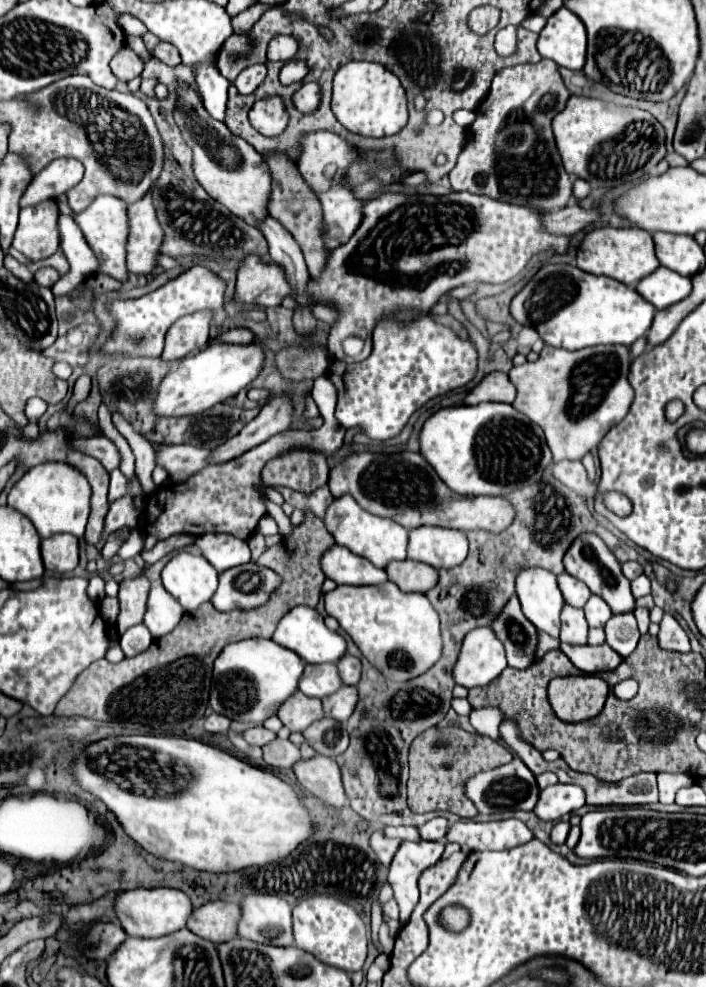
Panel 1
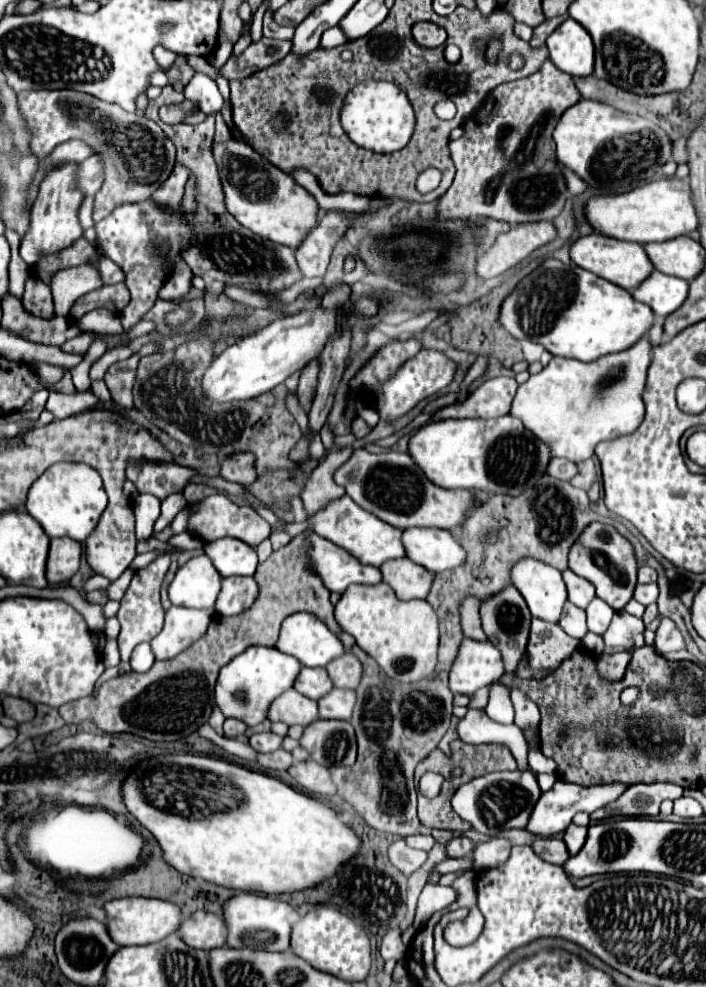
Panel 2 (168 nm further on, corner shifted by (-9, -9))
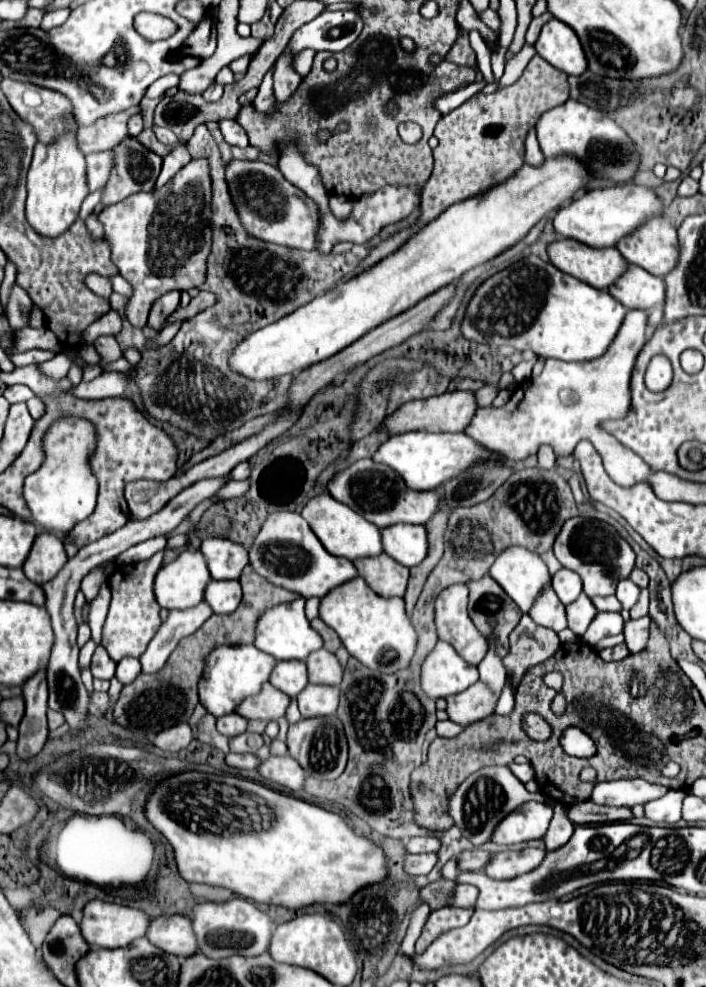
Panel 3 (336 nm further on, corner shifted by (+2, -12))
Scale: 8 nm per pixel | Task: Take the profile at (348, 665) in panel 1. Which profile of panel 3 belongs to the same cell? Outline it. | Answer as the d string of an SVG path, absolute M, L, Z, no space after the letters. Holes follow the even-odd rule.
M328 650L312 652L306 660L308 666L308 680L312 684L326 684L326 686L340 686L342 682L342 666L338 658Z

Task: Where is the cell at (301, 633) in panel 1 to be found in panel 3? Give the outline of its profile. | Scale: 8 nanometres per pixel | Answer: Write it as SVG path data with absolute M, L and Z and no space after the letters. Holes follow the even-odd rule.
M298 598L290 604L280 604L266 610L256 624L256 640L254 646L276 660L306 660L314 650L322 648L322 636L310 628L308 618L304 616L304 598Z

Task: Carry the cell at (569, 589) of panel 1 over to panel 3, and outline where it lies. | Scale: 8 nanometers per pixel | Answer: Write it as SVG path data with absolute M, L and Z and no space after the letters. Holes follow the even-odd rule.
M562 568L552 576L552 588L554 588L556 596L568 606L580 596L582 580L580 580L580 576L576 572L572 572L568 568Z

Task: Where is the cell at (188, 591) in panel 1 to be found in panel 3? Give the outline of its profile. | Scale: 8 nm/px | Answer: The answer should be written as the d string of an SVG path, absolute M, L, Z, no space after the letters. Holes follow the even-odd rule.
M184 550L174 562L164 564L154 580L154 594L166 610L186 610L204 600L210 572L200 550Z

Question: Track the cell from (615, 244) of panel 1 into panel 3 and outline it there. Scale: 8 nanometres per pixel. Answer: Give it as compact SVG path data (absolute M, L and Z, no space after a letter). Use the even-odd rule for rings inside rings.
M560 238L548 246L550 262L578 280L608 290L626 270L628 262L616 248L590 248L572 238Z

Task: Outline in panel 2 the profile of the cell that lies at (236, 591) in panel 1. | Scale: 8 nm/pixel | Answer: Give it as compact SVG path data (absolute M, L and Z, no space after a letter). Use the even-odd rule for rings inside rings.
M225 577L215 603L215 609L223 617L239 615L249 609L257 599L257 583L253 577Z

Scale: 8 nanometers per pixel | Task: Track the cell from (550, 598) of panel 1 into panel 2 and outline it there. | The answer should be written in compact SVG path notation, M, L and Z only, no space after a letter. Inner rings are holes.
M523 557L511 569L511 583L519 589L519 593L527 601L533 617L557 623L557 619L561 615L561 607L567 601L567 589L565 589L565 583L561 579L561 571L557 571L555 567L543 563L535 557Z

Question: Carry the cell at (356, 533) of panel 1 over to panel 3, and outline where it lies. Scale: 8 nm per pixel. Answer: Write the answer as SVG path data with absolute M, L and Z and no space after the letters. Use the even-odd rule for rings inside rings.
M328 492L318 494L312 500L308 500L308 504L302 510L302 518L308 522L308 526L318 536L322 546L334 556L344 556L344 558L354 562L358 558L378 556L378 554L384 552L380 530L372 522L368 522L360 514L356 514L352 508L348 508L342 502L334 500Z

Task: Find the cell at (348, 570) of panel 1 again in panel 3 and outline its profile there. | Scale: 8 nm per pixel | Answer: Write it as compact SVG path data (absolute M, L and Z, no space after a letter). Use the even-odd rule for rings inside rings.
M276 512L268 516L250 548L250 564L268 582L298 592L304 598L324 598L332 588L358 576L358 570L350 560L326 552L318 538L310 534L306 520L302 520L296 512Z

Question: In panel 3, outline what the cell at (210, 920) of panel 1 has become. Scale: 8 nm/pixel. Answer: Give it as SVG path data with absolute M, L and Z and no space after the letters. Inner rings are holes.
M182 914L154 918L150 922L146 938L154 946L158 946L164 952L174 954L178 958L188 958L188 956L196 954L196 950L198 950L198 940L194 940L192 920Z

